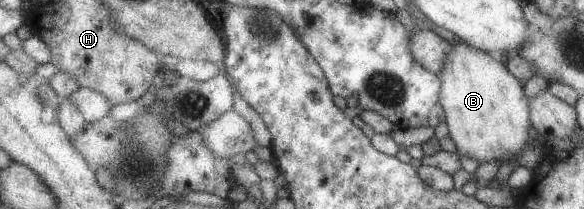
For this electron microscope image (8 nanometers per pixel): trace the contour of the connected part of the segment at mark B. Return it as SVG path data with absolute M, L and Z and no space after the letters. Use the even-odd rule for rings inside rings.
M467 44L453 45L453 48L445 56L440 80L439 100L445 112L450 136L455 142L459 154L465 154L465 156L477 160L477 164L497 160L502 165L514 160L522 167L537 168L543 162L544 156L550 152L550 148L548 146L533 146L534 127L531 124L529 99L524 93L519 79L507 70L498 56L490 55L475 47L467 46Z

